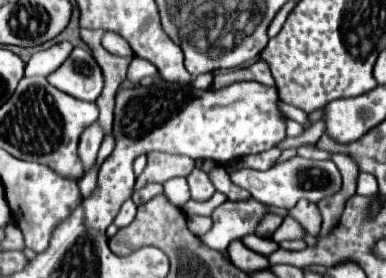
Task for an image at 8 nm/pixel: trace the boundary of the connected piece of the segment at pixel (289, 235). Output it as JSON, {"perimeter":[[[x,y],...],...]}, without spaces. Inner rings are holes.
{"perimeter":[[[289,215],[283,219],[281,227],[273,233],[273,239],[275,239],[277,243],[281,243],[281,241],[285,241],[285,239],[303,239],[303,237],[305,237],[303,227],[301,227],[293,217],[289,217]]]}

